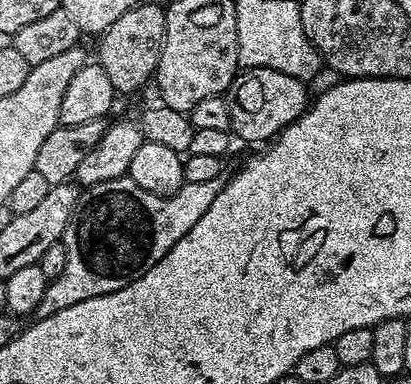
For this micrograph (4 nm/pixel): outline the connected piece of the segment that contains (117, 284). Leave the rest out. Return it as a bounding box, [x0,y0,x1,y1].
[37,175,215,316]

